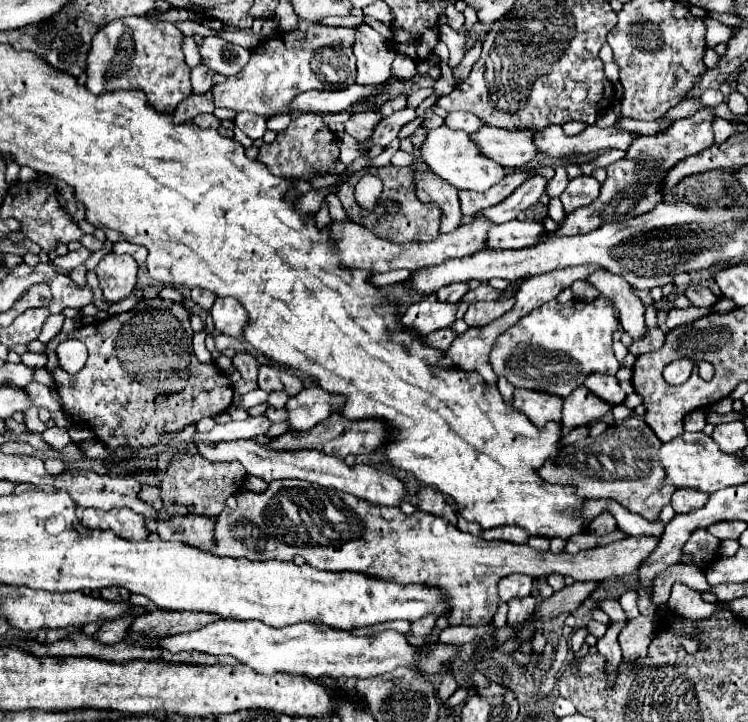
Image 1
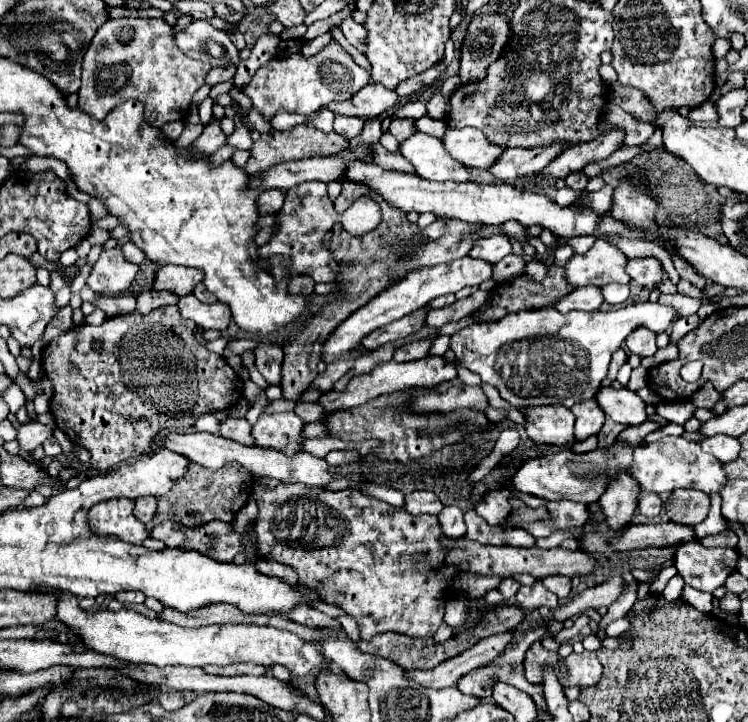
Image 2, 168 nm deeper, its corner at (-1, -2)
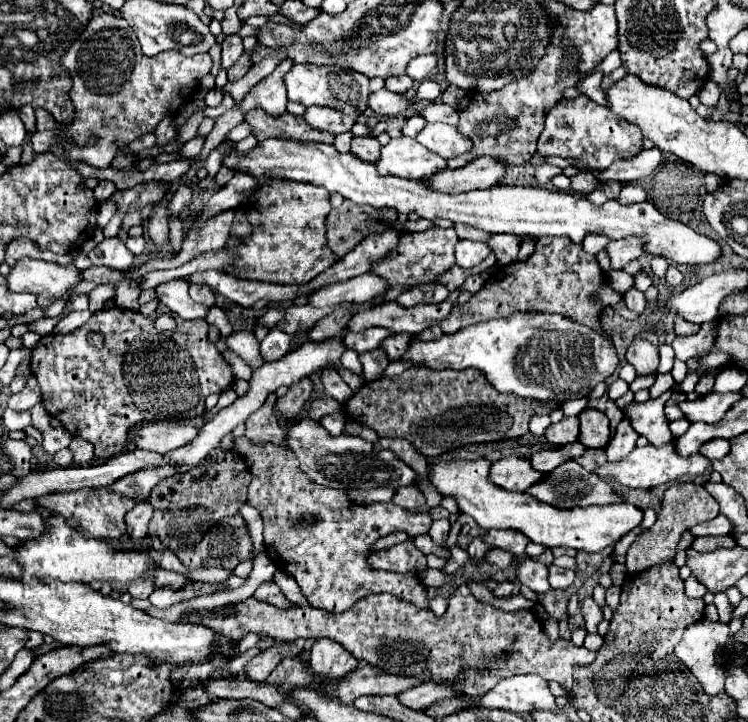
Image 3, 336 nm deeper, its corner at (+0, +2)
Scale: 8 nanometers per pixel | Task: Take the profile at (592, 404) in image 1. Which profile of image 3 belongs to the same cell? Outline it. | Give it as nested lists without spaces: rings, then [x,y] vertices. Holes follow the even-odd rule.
[[[585,408],[585,410],[579,414],[579,420],[581,420],[579,442],[581,442],[585,448],[599,450],[599,448],[605,448],[605,444],[609,444],[611,430],[609,430],[609,420],[607,420],[607,416],[605,416],[603,412]]]

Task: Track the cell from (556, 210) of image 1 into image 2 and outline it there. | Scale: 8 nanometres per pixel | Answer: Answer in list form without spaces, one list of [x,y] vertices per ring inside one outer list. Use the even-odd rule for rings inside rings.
[[[563,187],[556,192],[556,202],[561,207],[568,207],[572,205],[574,200],[578,200],[578,196],[580,196],[580,192],[572,192],[572,190],[568,190],[568,188]]]

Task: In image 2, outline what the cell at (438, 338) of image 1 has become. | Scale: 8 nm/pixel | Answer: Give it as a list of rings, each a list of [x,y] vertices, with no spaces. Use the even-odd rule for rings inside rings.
[[[432,340],[408,342],[408,344],[404,344],[402,348],[398,348],[398,350],[394,352],[394,360],[406,362],[406,360],[416,360],[416,358],[428,356],[428,354],[430,354],[430,346],[432,346]]]

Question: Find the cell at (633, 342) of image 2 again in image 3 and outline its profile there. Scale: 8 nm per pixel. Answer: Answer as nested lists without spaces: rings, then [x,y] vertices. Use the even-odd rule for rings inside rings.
[[[639,338],[627,348],[627,362],[635,368],[637,376],[655,374],[659,366],[659,350],[651,342]]]

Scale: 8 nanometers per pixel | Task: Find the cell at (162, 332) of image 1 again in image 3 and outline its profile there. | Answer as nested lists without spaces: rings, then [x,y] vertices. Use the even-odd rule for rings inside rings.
[[[105,308],[95,312],[85,326],[71,334],[49,334],[43,336],[31,352],[31,374],[37,378],[41,388],[41,404],[45,410],[57,418],[73,436],[81,436],[95,446],[95,458],[113,458],[119,454],[127,442],[127,432],[139,422],[191,422],[201,418],[205,412],[205,398],[211,392],[225,392],[233,382],[231,366],[217,352],[215,344],[207,338],[207,322],[205,320],[181,320],[179,326],[179,342],[165,340],[159,342],[151,352],[141,354],[141,338],[143,334],[153,334],[149,328],[143,332],[143,314],[123,310],[123,308]],[[101,332],[105,338],[103,348],[89,346],[87,334]]]

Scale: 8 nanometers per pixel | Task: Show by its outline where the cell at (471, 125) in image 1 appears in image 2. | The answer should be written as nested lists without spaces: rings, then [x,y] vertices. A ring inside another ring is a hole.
[[[424,116],[420,120],[416,120],[416,128],[420,132],[426,132],[426,134],[432,134],[436,138],[442,138],[446,132],[448,132],[448,124],[444,118],[430,118],[430,116]]]

